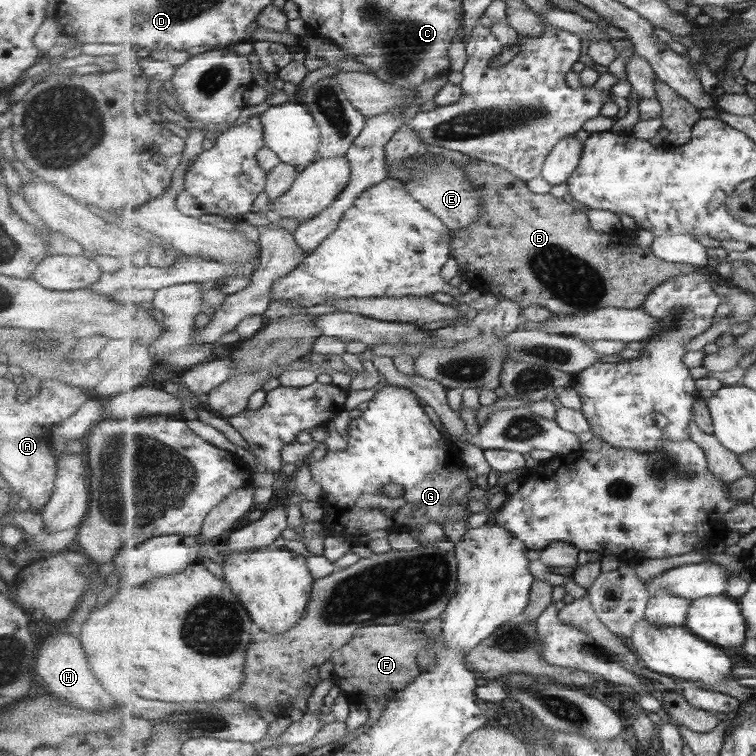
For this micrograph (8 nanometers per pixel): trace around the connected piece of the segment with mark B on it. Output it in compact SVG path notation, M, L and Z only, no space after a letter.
M472 159L470 162L466 165L460 165L463 166L463 170L468 174L468 177L474 182L474 185L478 186L478 191L480 192L480 195L482 196L482 216L480 216L480 220L477 222L474 222L471 226L468 228L459 229L457 231L454 231L452 233L452 238L454 239L452 241L452 256L456 259L456 262L459 264L459 268L465 269L468 272L468 278L465 280L469 285L471 285L472 288L479 289L480 291L491 293L497 296L497 298L510 298L511 300L514 300L515 302L518 302L518 305L521 308L527 308L529 304L539 304L539 306L542 306L543 308L546 308L551 313L561 314L561 313L570 313L570 314L585 314L590 313L595 310L599 310L601 308L605 307L615 307L615 308L627 308L627 309L641 309L642 306L645 304L645 301L648 300L648 296L657 288L657 285L663 284L664 282L667 282L668 280L672 280L672 278L677 278L678 276L681 276L682 274L689 274L697 269L696 266L691 266L690 264L681 264L680 262L667 262L666 260L663 260L662 258L659 258L658 256L655 256L655 253L652 251L652 247L637 247L635 243L633 242L634 237L634 231L628 230L626 232L615 232L615 233L609 233L605 234L604 232L597 232L596 230L593 230L593 227L591 226L588 214L585 214L585 211L582 207L580 207L575 202L567 203L565 200L560 198L556 198L553 196L553 194L550 193L544 193L544 194L536 194L531 192L529 190L529 186L527 186L527 181L524 179L517 178L517 175L511 174L511 172L505 170L505 168L487 163L486 161L479 161L479 159Z

